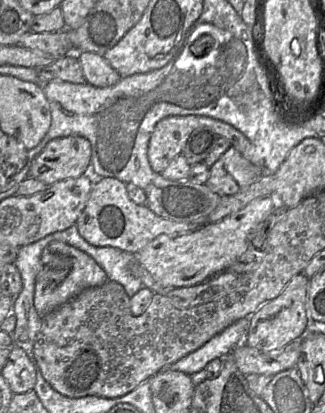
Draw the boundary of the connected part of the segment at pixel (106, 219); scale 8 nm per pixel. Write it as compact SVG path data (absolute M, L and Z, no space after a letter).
M96 177L87 203L76 220L76 226L81 237L93 246L114 247L136 254L159 235L192 232L200 225L162 218L146 204L134 203L127 194L124 182L111 177Z

